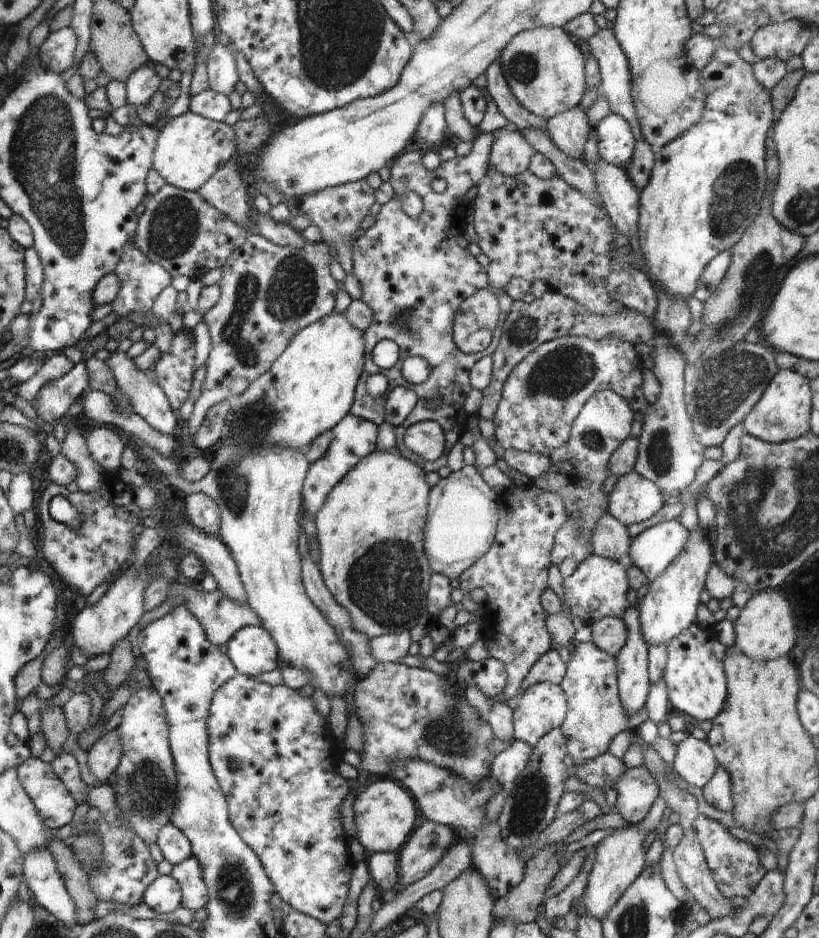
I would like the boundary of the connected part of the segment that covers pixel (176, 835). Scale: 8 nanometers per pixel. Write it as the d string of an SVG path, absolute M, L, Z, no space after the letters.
M166 824L158 834L157 844L167 860L173 867L187 860L192 853L192 844L184 834L174 826Z

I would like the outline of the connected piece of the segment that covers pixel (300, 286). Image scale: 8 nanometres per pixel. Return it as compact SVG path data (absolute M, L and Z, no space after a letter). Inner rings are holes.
M250 232L249 236L244 240L241 246L238 246L226 260L226 263L222 266L222 278L218 282L220 286L221 296L218 300L218 304L214 304L213 308L210 308L206 314L202 314L202 321L206 322L208 328L210 329L210 337L212 338L212 350L210 350L210 357L206 360L206 380L202 384L202 394L200 398L195 401L194 411L187 421L188 428L183 433L183 437L190 438L196 432L197 427L203 424L206 414L210 411L213 405L217 403L230 400L234 396L242 395L246 388L250 387L254 380L257 380L262 374L271 370L274 360L278 359L278 356L282 355L282 352L290 345L290 342L294 339L294 336L301 332L304 328L310 326L310 324L315 324L318 320L322 320L324 316L329 316L332 312L335 312L335 301L336 295L339 291L340 286L337 281L332 277L332 272L330 272L330 262L332 262L332 256L330 256L330 250L328 246L322 241L304 244L302 248L290 248L288 246L280 246L270 240L266 240L255 232Z

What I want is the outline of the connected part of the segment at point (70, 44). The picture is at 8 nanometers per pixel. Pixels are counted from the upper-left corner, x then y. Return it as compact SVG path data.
M68 28L51 33L40 46L40 61L50 72L62 73L74 65L74 54L78 45L76 34Z

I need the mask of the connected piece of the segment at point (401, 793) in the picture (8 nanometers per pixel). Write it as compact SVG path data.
M392 778L376 780L357 794L354 800L354 819L357 840L367 854L381 851L400 851L415 830L414 822L419 814L415 801L409 792L400 788Z

